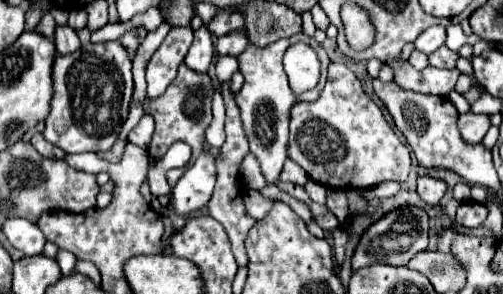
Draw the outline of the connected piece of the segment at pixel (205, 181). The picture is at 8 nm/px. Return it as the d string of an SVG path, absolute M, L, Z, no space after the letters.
M204 143L204 149L196 163L186 169L182 179L172 189L172 205L166 207L164 215L176 211L180 215L200 211L212 197L212 189L216 183L216 157L210 153L210 145Z

